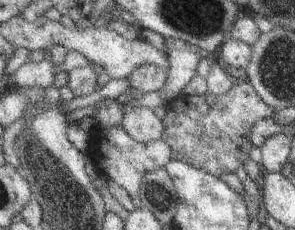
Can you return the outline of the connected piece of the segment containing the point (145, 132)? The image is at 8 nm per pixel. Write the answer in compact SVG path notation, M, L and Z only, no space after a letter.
M142 106L123 113L120 124L132 139L143 143L160 140L165 129L163 121L158 119L153 109Z

